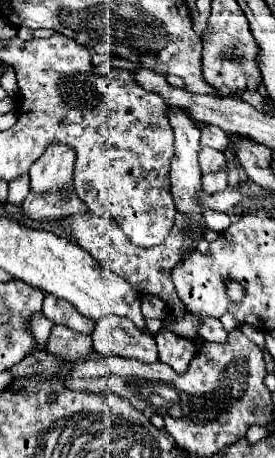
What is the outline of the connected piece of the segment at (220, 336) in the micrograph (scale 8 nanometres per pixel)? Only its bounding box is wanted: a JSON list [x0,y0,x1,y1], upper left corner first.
[198,318,228,342]

